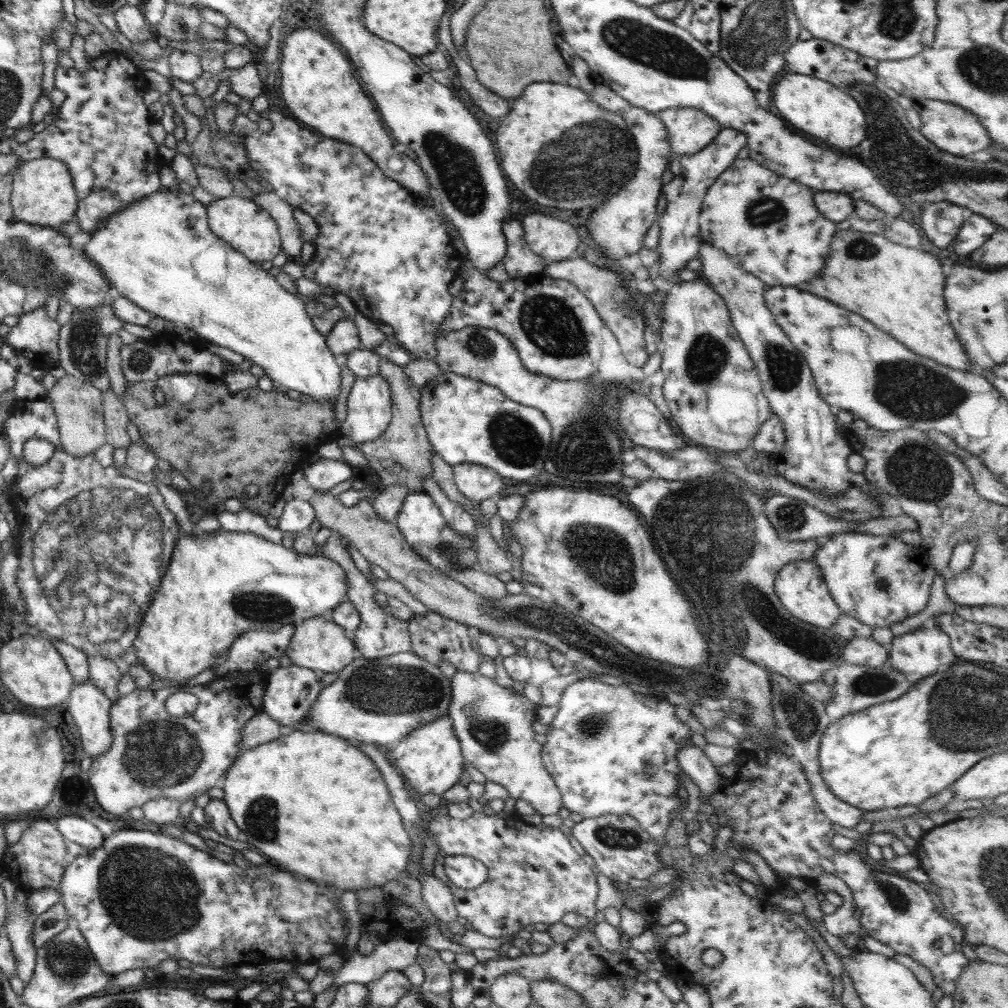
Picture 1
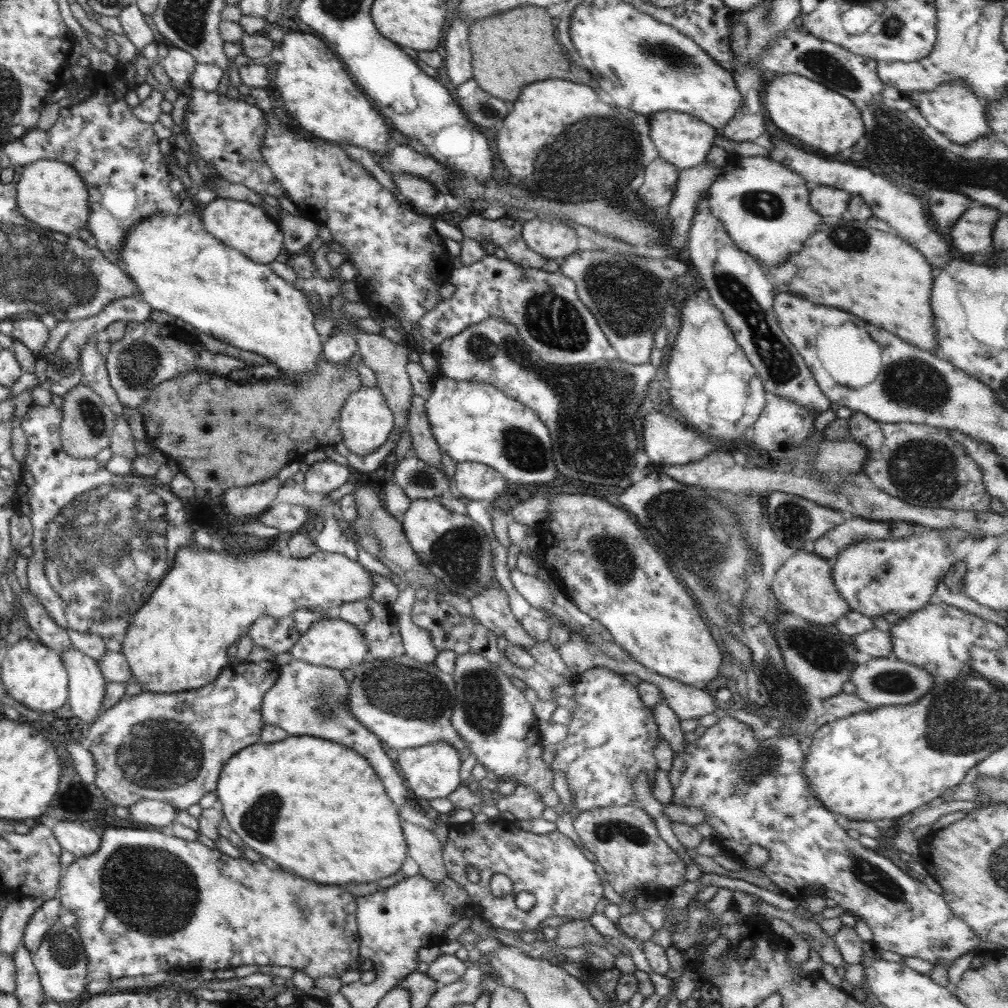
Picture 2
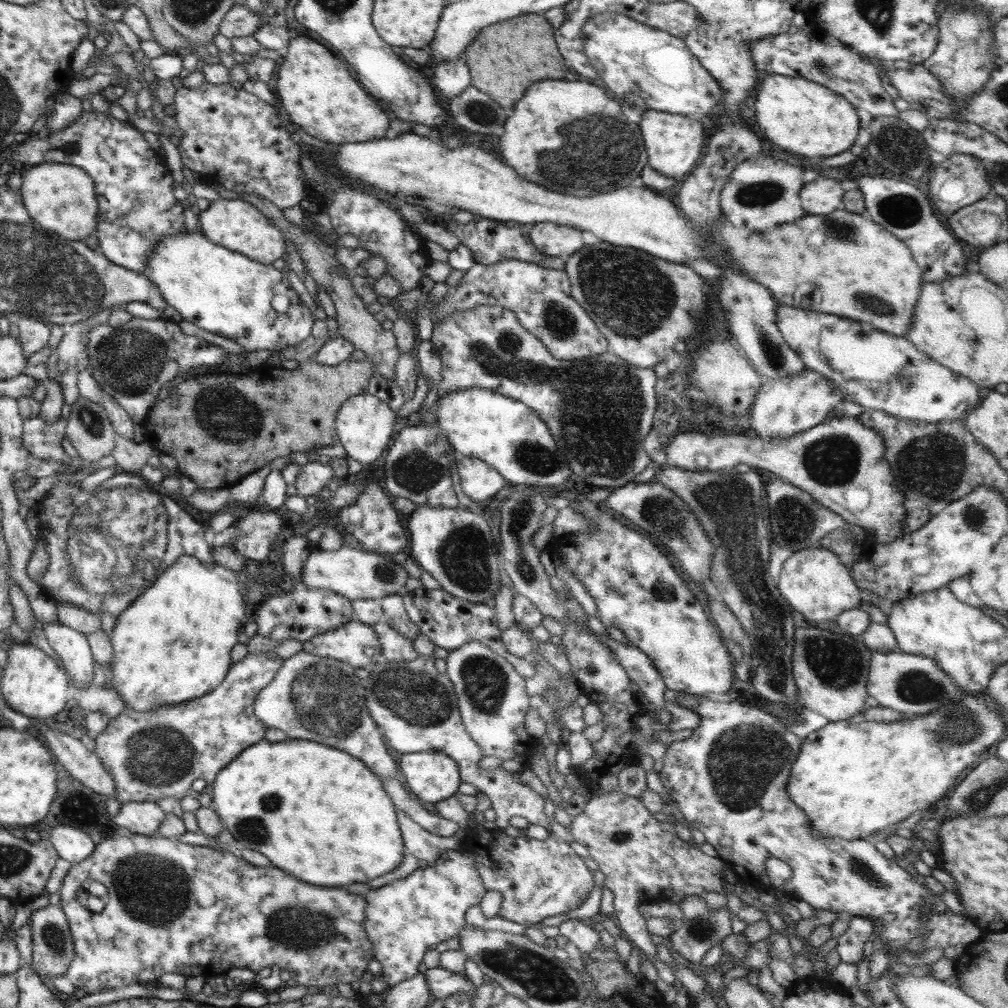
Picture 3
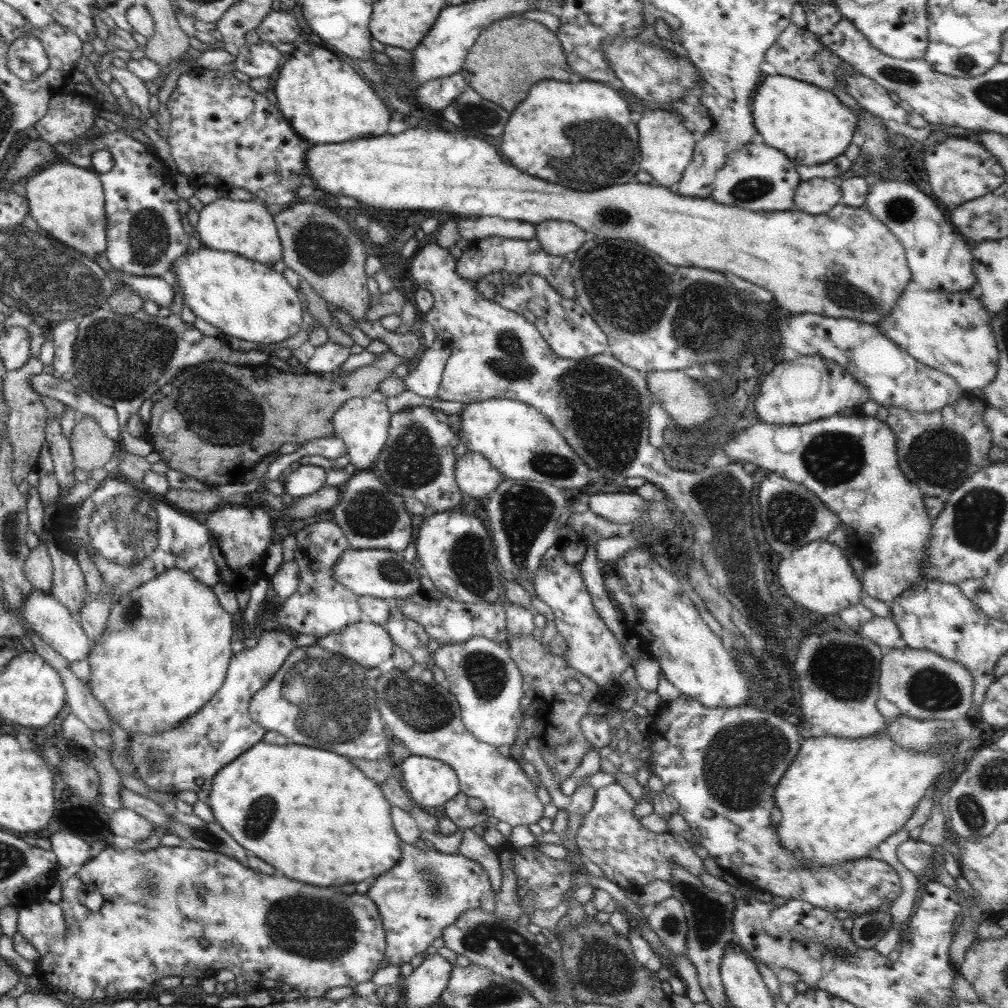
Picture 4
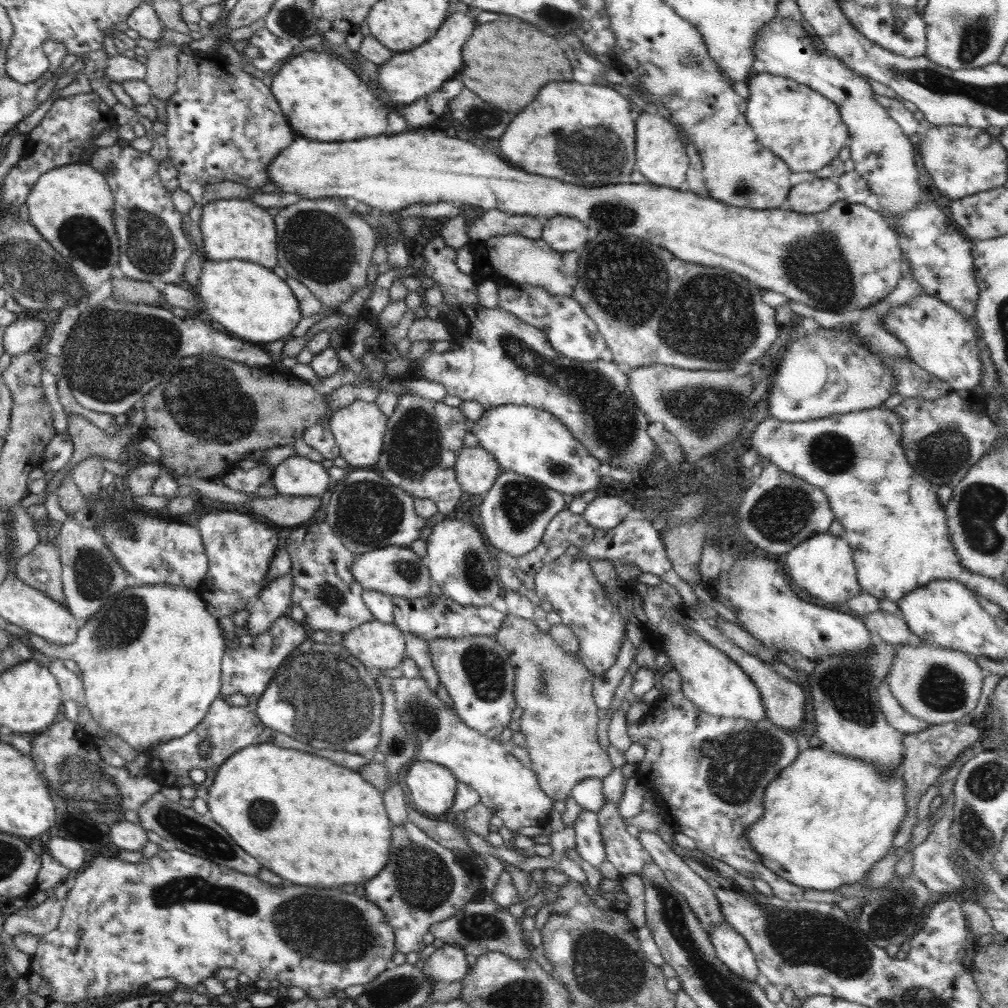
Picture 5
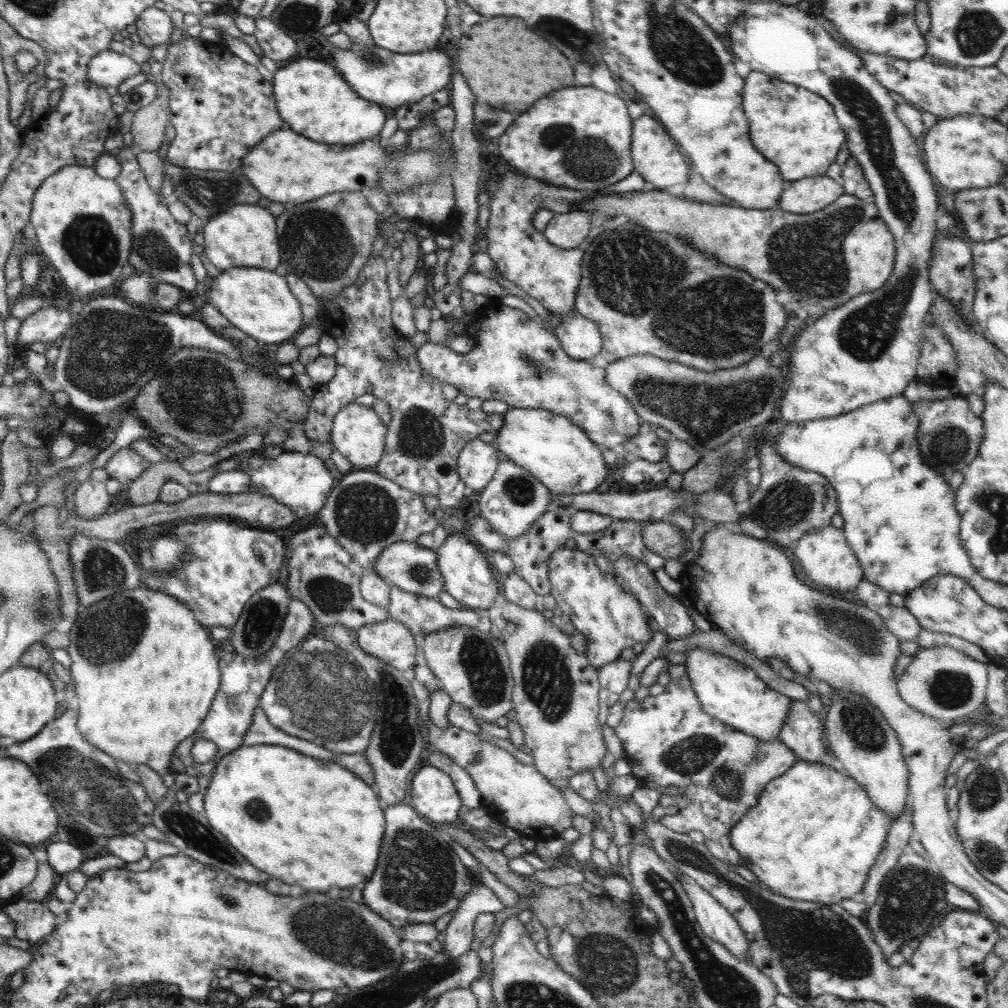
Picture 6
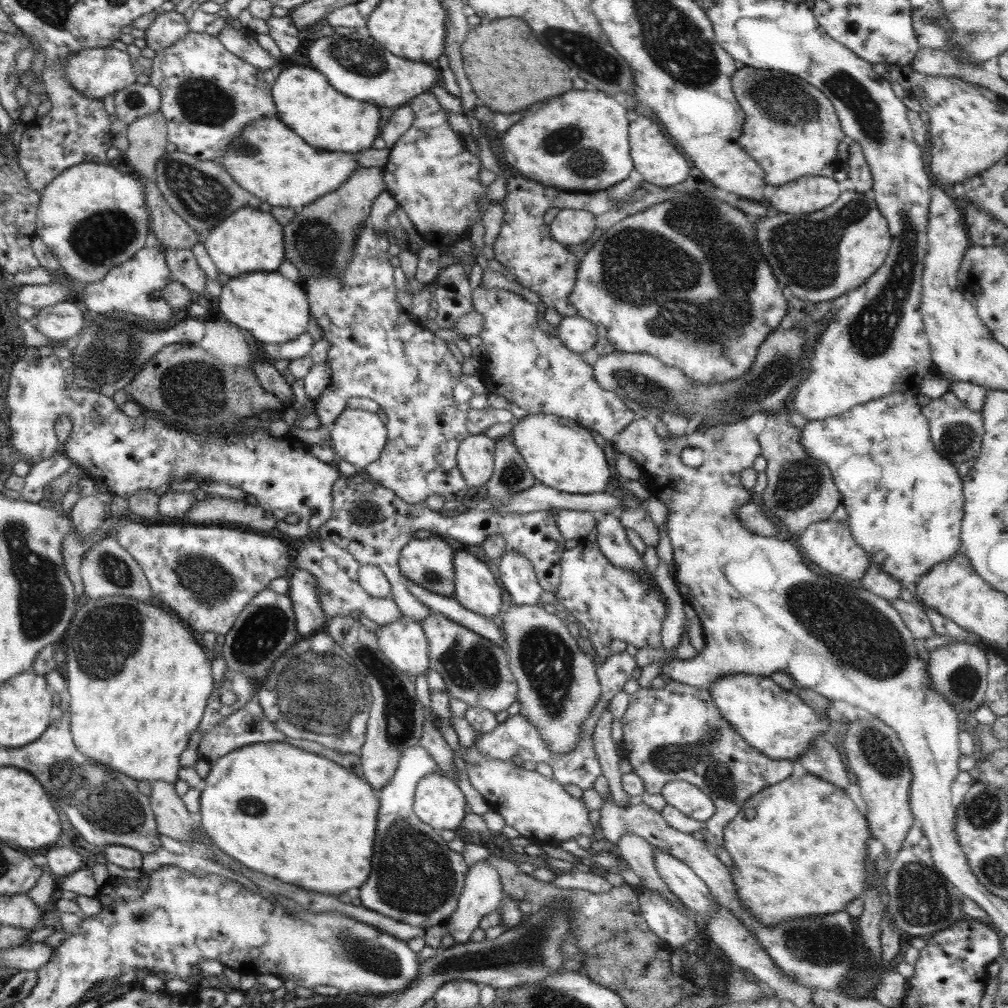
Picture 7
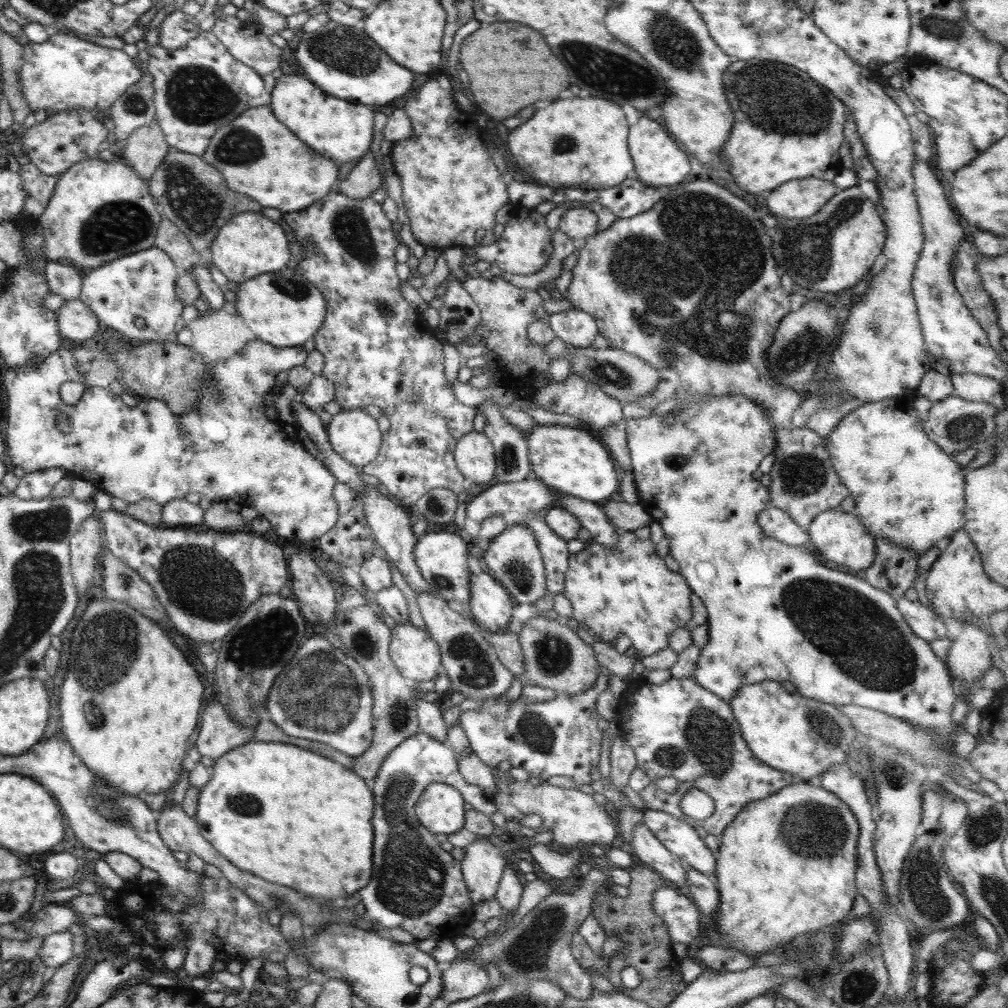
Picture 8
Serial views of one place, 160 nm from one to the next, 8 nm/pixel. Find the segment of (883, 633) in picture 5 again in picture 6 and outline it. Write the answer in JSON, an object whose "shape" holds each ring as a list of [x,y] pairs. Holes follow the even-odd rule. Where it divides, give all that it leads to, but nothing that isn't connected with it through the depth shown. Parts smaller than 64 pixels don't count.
{"shape":[[[893,604],[874,607],[883,618],[885,627],[902,641],[916,641],[922,630],[918,619],[906,608]]]}

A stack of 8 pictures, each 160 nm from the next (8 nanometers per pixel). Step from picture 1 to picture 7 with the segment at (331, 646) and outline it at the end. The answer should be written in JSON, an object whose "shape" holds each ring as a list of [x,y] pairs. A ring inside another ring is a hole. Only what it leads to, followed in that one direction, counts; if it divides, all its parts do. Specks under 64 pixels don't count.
{"shape":[[[404,617],[394,622],[372,626],[378,648],[400,670],[409,675],[424,675],[431,670],[429,644],[421,623]]]}

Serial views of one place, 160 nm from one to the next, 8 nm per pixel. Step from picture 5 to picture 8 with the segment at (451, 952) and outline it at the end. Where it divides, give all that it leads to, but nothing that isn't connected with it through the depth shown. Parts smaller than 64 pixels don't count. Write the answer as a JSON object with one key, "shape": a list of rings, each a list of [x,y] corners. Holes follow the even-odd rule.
{"shape":[[[496,840],[473,841],[464,850],[464,859],[460,861],[461,871],[470,900],[475,906],[495,896],[507,865],[504,858],[510,856],[508,851],[507,855],[502,852],[502,845]]]}

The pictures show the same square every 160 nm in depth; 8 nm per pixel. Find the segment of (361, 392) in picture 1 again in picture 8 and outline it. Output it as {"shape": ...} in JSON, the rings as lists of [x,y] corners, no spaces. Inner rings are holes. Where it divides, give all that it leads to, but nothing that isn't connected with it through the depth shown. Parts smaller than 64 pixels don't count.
{"shape":[[[364,408],[343,409],[325,427],[331,448],[348,463],[362,468],[378,457],[383,434]]]}

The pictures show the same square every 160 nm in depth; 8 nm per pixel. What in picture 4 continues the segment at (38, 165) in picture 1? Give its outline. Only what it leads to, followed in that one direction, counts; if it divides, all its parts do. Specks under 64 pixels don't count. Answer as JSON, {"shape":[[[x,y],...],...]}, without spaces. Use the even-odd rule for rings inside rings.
{"shape":[[[57,162],[26,179],[25,187],[30,216],[47,234],[92,260],[95,260],[96,253],[105,253],[108,241],[105,196],[96,172]]]}

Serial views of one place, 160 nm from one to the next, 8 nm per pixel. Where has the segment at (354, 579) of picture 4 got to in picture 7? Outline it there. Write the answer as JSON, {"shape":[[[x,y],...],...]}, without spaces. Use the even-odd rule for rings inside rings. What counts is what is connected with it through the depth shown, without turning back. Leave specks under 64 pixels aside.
{"shape":[[[436,535],[428,539],[416,538],[408,541],[400,551],[398,561],[400,573],[427,591],[447,597],[454,596],[456,575],[454,575],[453,560],[456,547],[458,546],[452,541]]]}

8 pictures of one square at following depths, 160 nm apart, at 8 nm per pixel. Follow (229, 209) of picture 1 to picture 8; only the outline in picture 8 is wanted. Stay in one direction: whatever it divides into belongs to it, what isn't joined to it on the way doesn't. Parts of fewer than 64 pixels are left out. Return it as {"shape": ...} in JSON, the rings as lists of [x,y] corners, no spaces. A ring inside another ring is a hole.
{"shape":[[[262,212],[235,214],[234,218],[221,226],[211,242],[208,258],[228,280],[242,284],[259,274],[284,269],[289,262],[288,238],[280,224]]]}

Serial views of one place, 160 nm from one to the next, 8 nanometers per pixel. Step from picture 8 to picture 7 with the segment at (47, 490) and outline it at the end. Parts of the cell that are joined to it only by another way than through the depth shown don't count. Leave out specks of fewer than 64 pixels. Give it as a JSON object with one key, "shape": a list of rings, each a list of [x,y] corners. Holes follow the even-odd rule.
{"shape":[[[54,454],[50,459],[42,460],[31,466],[29,474],[25,477],[24,489],[20,496],[26,502],[39,503],[44,498],[44,488],[54,478],[62,476],[66,470],[70,470],[72,462],[66,458],[66,454]]]}

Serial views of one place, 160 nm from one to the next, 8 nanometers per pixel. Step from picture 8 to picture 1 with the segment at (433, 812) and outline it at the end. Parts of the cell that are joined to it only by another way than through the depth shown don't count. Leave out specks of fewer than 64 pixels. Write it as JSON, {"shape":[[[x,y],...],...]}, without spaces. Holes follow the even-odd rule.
{"shape":[[[442,714],[440,718],[432,722],[423,724],[407,737],[401,738],[397,743],[390,747],[392,752],[392,762],[406,780],[408,787],[413,787],[420,795],[437,794],[441,795],[446,790],[459,782],[459,777],[465,764],[462,756],[461,744],[454,732],[452,721],[448,720],[448,714]]]}

